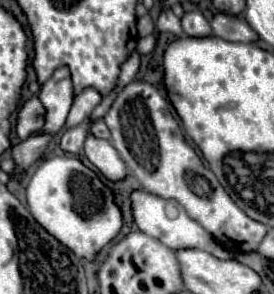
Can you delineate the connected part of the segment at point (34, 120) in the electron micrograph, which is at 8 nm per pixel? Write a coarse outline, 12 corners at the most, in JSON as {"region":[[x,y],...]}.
{"region":[[37,96],[25,102],[17,120],[19,138],[43,130],[43,104]]}

